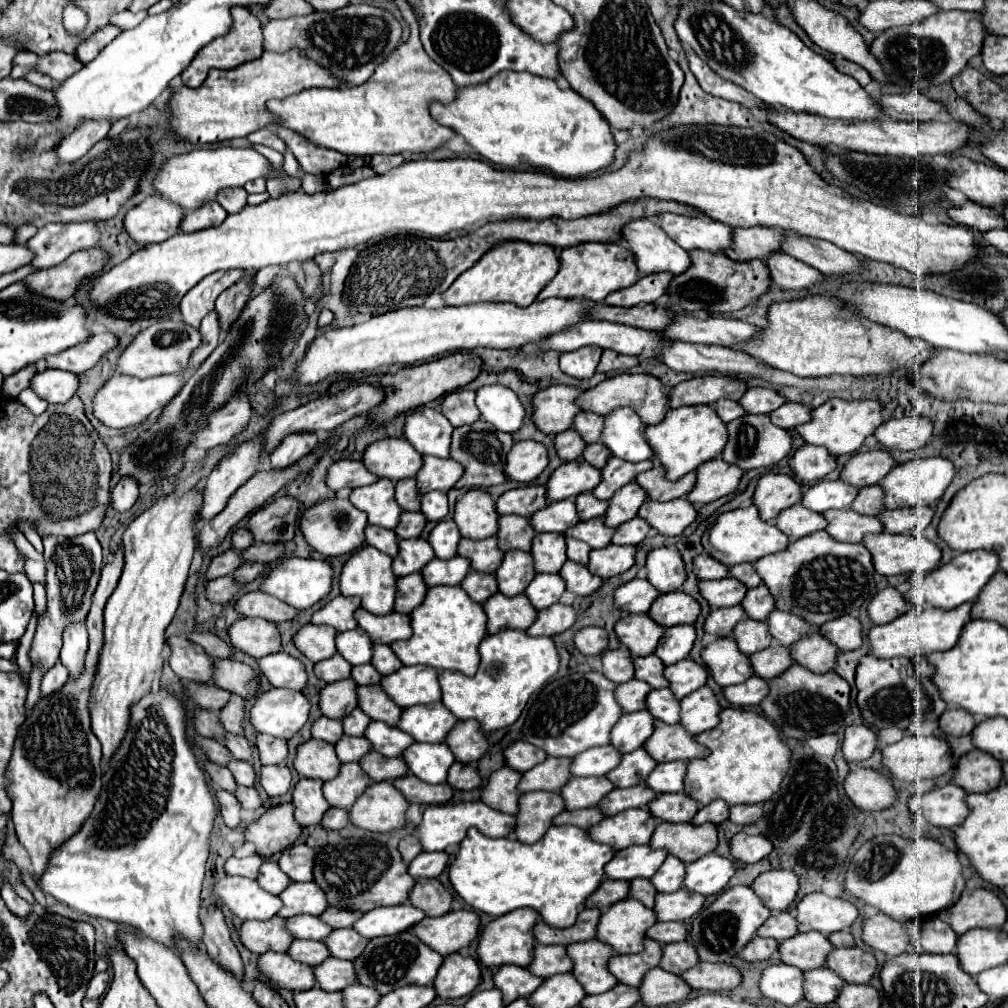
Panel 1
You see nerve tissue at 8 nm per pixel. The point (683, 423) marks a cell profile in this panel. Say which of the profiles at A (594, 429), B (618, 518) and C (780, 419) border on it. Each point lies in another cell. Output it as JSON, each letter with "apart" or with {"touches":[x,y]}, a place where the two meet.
{"A":"apart","B":"apart","C":"apart"}

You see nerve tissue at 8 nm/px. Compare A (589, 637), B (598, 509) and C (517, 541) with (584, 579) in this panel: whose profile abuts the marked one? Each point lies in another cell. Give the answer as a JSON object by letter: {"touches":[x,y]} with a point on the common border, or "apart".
{"A":"apart","B":"apart","C":"apart"}

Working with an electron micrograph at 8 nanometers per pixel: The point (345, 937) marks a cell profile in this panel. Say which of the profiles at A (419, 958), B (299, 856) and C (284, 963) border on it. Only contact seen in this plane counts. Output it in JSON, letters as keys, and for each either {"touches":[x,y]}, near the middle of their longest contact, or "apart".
{"A":{"touches":[361,951]},"B":"apart","C":"apart"}

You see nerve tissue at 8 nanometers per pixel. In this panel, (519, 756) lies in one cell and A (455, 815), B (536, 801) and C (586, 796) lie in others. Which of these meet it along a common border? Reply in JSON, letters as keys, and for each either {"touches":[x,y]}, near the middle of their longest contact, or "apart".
{"A":"apart","B":"apart","C":"apart"}

